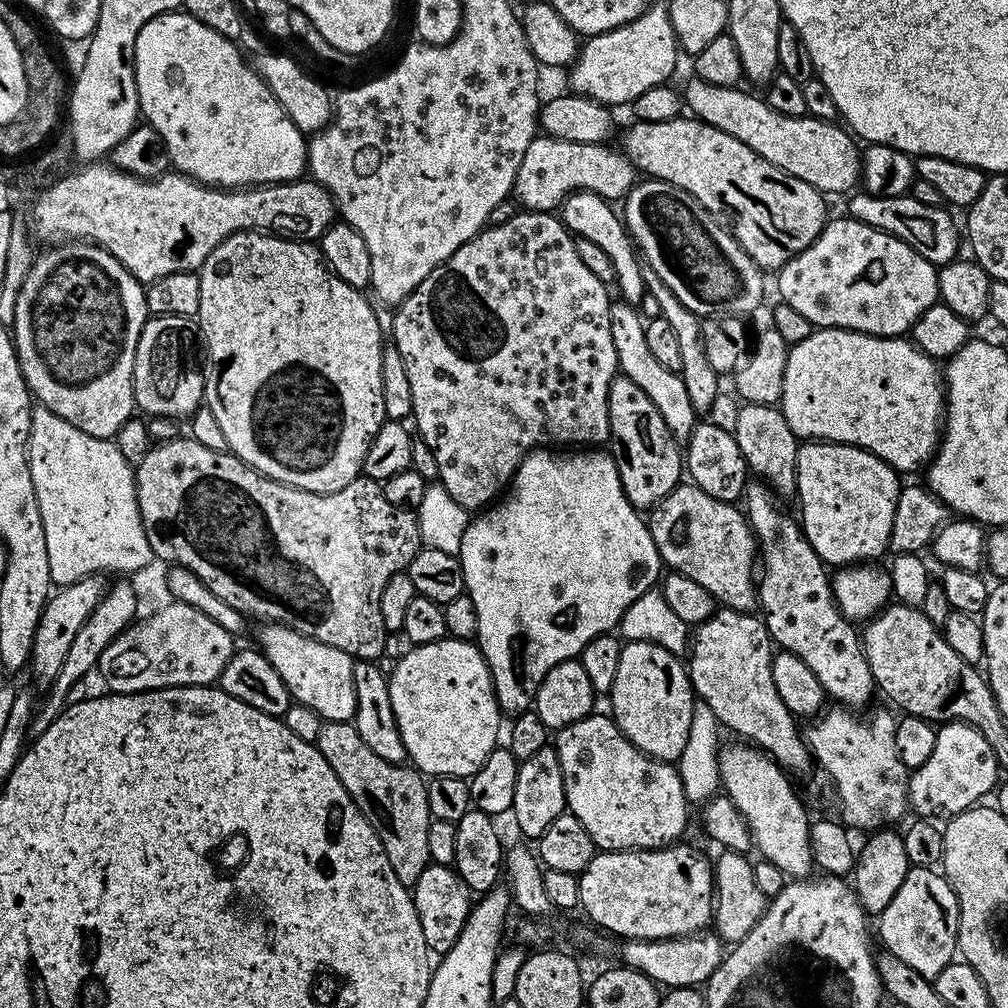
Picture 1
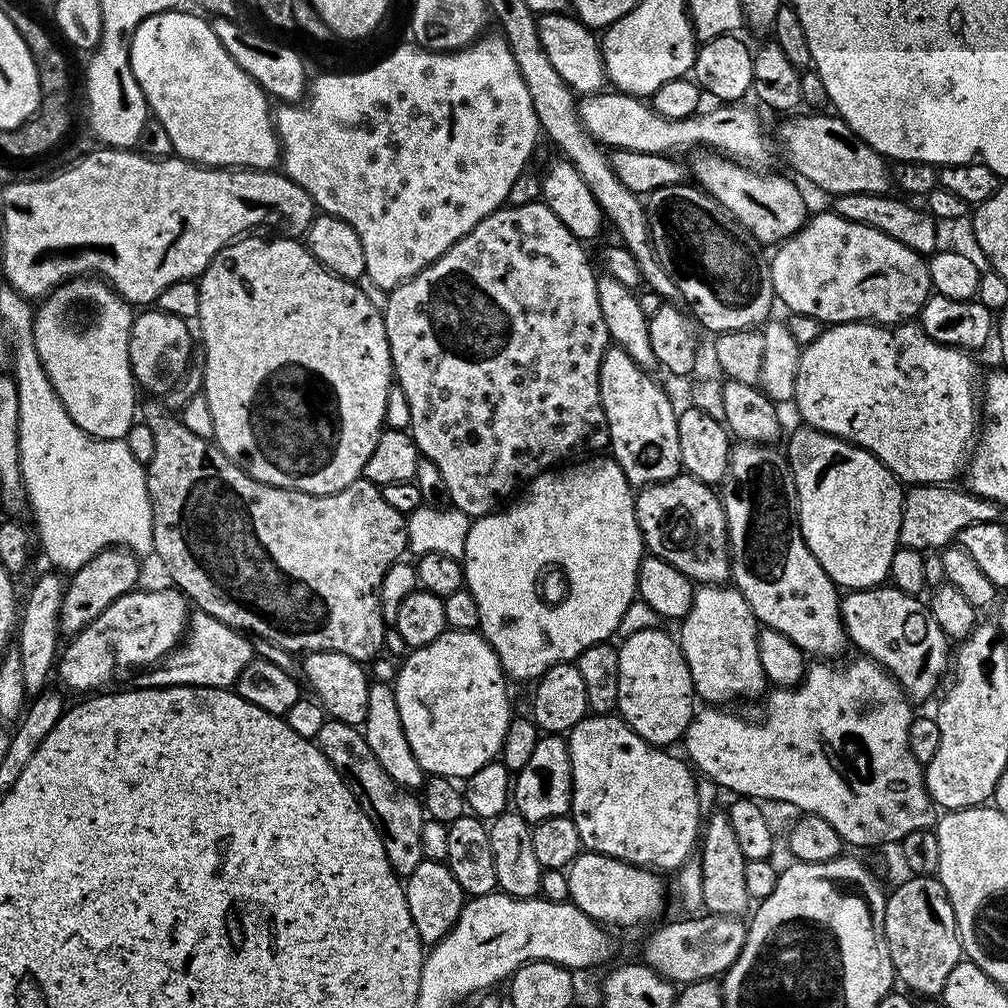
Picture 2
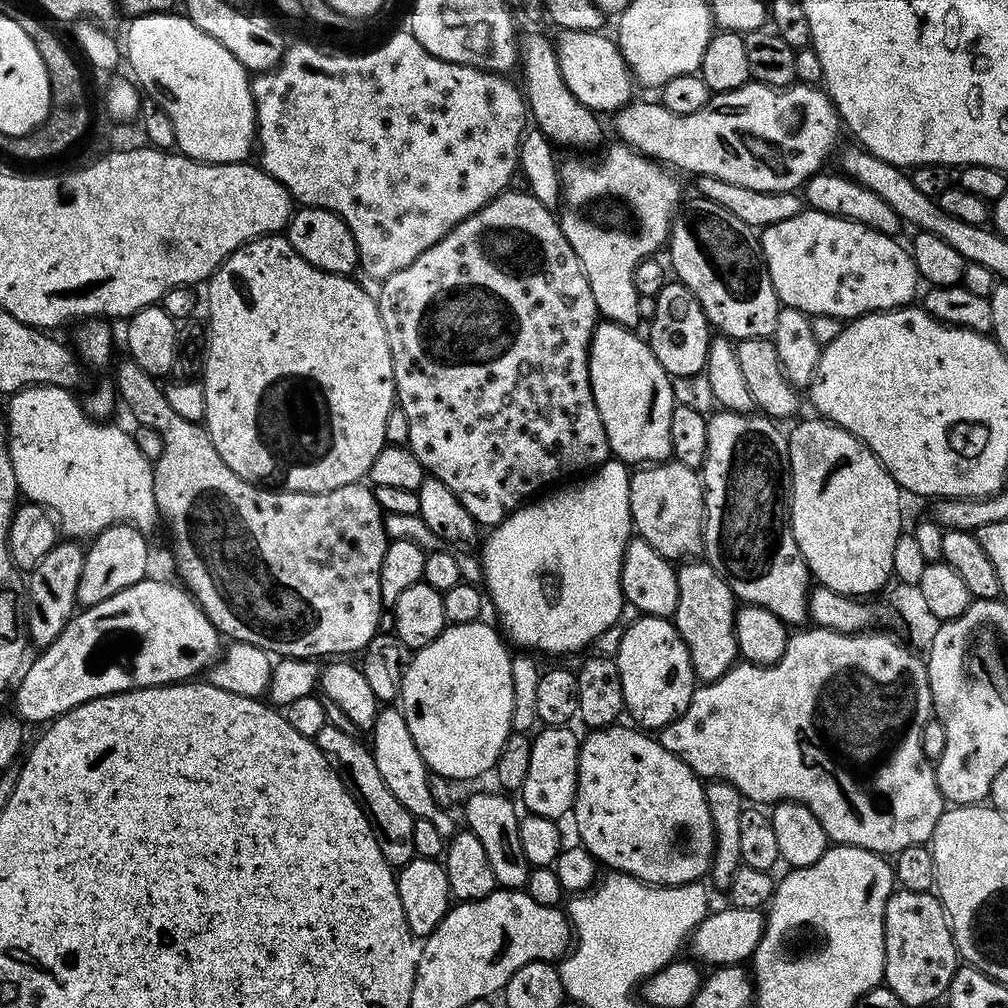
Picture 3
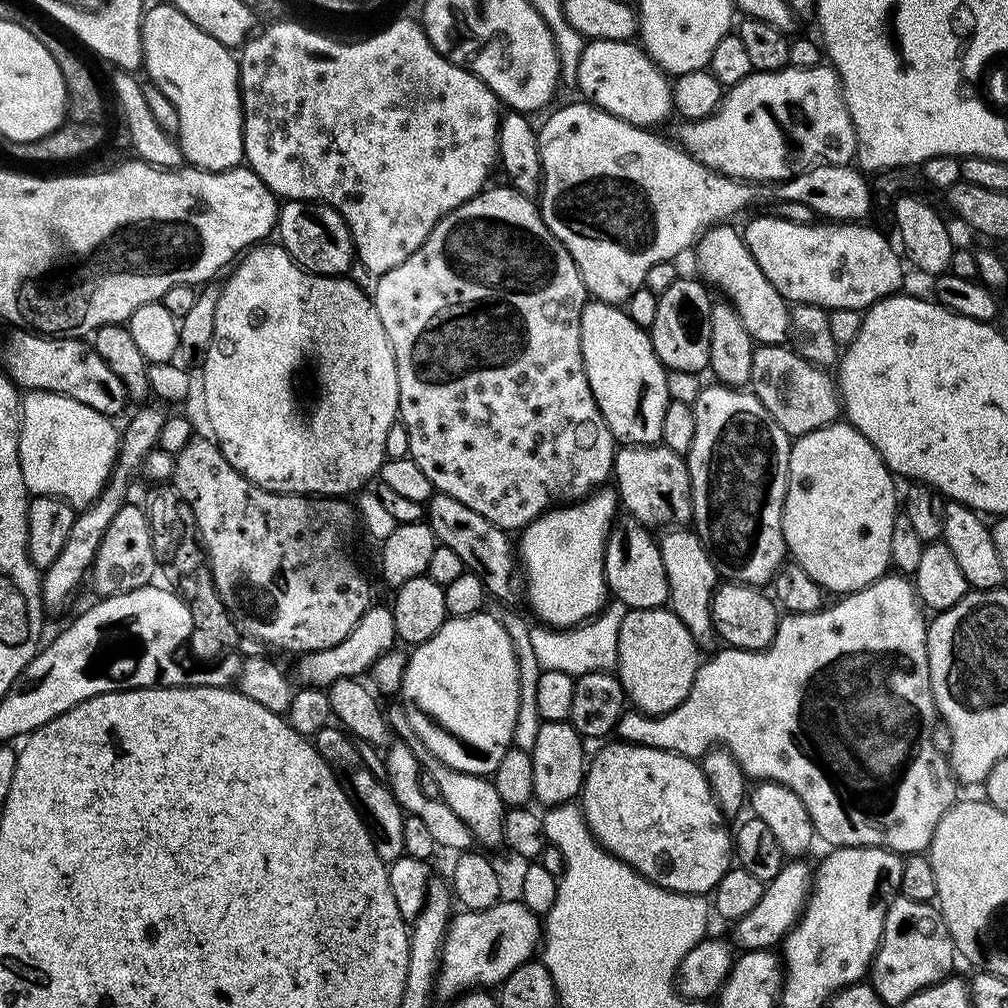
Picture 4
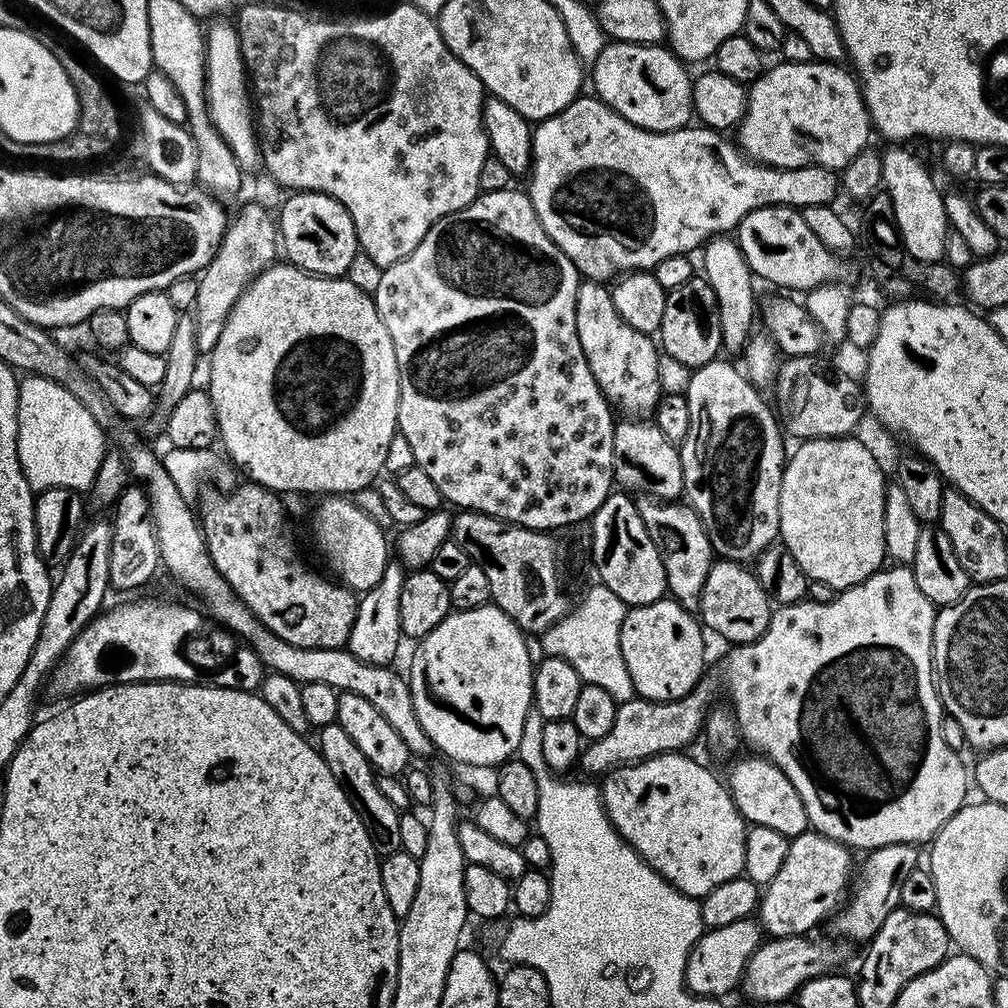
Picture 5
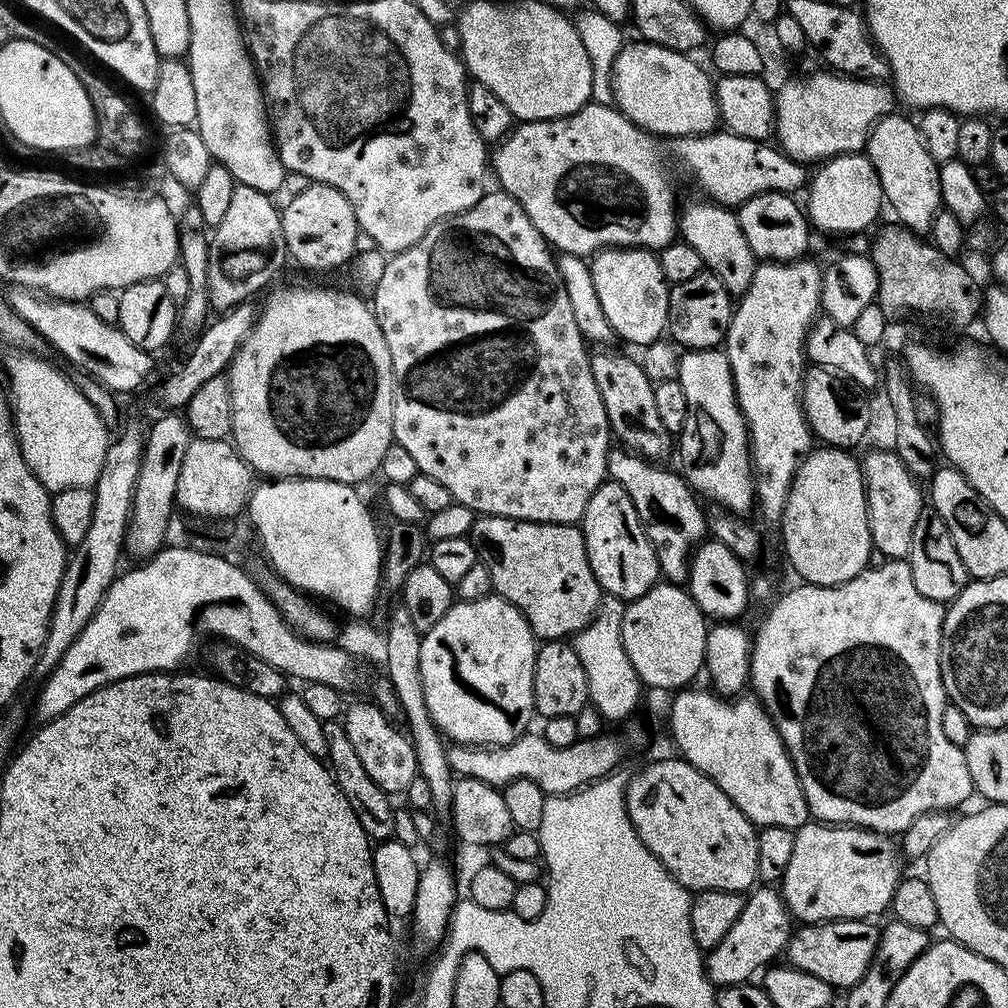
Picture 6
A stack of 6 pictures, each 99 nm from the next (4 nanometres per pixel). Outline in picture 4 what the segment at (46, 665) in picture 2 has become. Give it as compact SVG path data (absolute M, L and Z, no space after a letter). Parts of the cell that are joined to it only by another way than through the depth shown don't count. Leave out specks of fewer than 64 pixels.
M144 404L137 407L140 409L129 418L128 425L122 428L116 467L112 469L112 475L108 478L108 485L100 493L98 500L77 511L74 526L70 526L70 534L62 545L58 558L54 558L54 562L50 562L50 566L43 569L40 578L40 597L49 613L62 611L67 606L72 591L79 586L80 579L83 576L85 579L89 575L94 558L98 554L98 546L102 546L102 534L106 534L110 522L114 522L114 514L118 514L118 510L123 508L129 499L128 483L131 482L132 475L143 466L148 451L157 447L156 435L162 430L166 412L158 408L159 405L150 405Z

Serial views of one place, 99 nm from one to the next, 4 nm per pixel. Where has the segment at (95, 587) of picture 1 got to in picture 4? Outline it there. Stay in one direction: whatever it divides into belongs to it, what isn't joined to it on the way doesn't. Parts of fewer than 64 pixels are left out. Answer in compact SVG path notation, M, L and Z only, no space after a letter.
M125 503L118 514L114 514L114 522L110 522L106 534L102 534L102 546L98 546L98 554L90 569L90 581L96 587L97 597L120 595L150 584L150 576L157 565L152 531L147 511L132 503Z

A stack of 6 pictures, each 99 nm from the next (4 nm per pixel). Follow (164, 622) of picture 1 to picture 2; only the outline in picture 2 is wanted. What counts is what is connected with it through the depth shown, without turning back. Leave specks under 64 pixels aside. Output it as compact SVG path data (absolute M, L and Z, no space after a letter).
M196 610L187 619L187 631L183 639L162 662L139 673L141 688L167 688L190 686L191 688L231 689L254 658L254 644L245 633L218 622L210 614Z

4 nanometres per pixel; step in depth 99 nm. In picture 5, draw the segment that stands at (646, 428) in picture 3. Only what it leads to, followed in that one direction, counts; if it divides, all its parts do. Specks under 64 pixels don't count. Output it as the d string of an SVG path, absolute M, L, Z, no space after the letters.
M590 279L581 283L576 299L576 322L582 354L586 354L586 362L590 362L590 370L613 409L620 411L621 408L632 418L647 417L644 416L647 412L648 415L655 413L662 395L658 386L660 356L657 345L651 335L632 329L619 316L607 283Z

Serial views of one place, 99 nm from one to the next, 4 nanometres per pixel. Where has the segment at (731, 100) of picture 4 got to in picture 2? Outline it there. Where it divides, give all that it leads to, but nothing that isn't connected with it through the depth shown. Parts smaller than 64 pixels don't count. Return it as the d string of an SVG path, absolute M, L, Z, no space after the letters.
M601 90L581 95L578 111L584 129L596 139L597 144L608 150L621 148L646 154L681 154L687 148L704 149L718 152L738 164L748 165L749 168L771 169L772 159L778 156L773 137L771 140L764 133L759 114L746 105L744 102L724 102L719 106L712 106L716 108L709 112L704 110L685 120L667 120L658 115L651 103L645 102L641 97L628 96L615 90Z

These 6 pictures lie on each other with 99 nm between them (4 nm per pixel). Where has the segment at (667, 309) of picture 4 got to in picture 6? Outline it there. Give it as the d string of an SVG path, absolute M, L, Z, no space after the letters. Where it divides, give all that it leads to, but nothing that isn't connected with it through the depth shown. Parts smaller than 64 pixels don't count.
M707 270L699 272L687 282L678 282L668 289L669 312L667 335L681 349L716 348L728 335L728 322L732 318L733 305L728 291L716 275Z

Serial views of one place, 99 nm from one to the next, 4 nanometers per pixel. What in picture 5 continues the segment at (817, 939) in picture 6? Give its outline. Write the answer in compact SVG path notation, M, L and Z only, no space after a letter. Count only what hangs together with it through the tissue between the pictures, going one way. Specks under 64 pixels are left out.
M811 935L781 936L768 938L750 958L744 971L742 993L756 1004L775 1006L783 1000L791 1001L800 991L800 987L819 976L835 973L844 964L848 956L849 945L839 939L811 940Z

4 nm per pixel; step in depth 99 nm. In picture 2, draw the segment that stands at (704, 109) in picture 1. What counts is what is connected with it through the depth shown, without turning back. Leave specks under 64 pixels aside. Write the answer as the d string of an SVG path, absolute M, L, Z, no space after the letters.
M792 114L781 119L784 121L780 124L778 144L782 149L782 156L788 159L789 166L797 172L795 175L801 181L809 180L814 187L829 192L829 197L832 198L846 194L882 196L893 187L890 168L885 157L874 151L862 138L858 138L858 134L850 130L846 121L835 114L800 115Z

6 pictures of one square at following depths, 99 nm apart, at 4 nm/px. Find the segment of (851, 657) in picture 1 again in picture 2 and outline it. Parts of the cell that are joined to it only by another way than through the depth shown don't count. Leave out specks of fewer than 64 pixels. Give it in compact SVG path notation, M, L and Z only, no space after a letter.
M740 442L730 454L728 469L718 488L718 495L728 523L728 562L730 580L746 598L750 610L765 628L786 634L794 646L816 658L840 658L849 647L848 633L840 617L841 593L838 585L822 570L818 558L810 554L802 538L800 518L796 511L796 483L787 455L771 444Z

